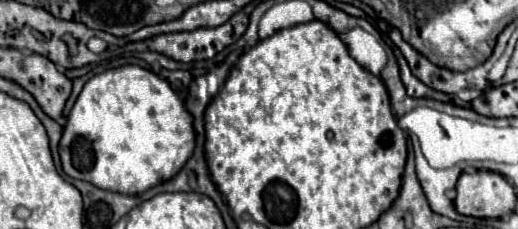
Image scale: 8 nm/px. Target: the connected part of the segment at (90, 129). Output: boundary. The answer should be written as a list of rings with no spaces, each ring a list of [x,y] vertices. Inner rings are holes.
[[[123,65],[91,77],[79,93],[59,141],[59,157],[65,175],[93,183],[99,189],[137,195],[161,181],[171,179],[193,155],[195,131],[193,115],[185,109],[181,97],[171,85],[149,69],[139,65]]]

